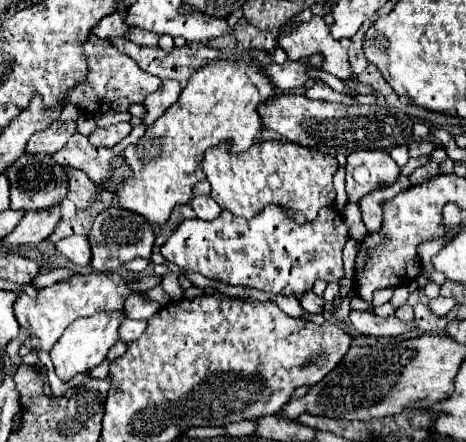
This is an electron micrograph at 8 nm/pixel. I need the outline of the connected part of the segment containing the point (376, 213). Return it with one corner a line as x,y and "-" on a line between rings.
429,156
418,159
410,158
408,163
402,167
400,177
392,187
373,191
360,200
362,220
368,233
377,232
381,227
383,219
382,202
407,190
410,187
409,185
411,185
407,177
413,173
416,168
425,165
428,159

